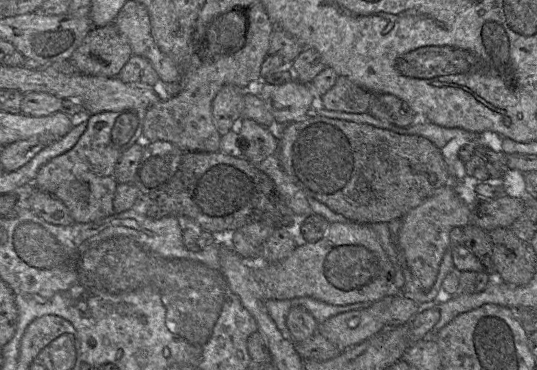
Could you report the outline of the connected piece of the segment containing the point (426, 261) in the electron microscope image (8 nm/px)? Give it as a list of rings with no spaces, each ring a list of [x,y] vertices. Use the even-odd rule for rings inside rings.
[[[454,183],[438,188],[419,206],[411,209],[402,218],[397,236],[397,249],[402,251],[415,285],[422,291],[429,291],[434,285],[442,258],[451,247],[450,231],[455,227],[464,228],[470,224],[468,206],[460,199]]]

